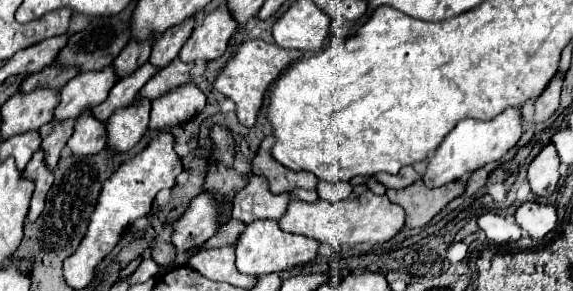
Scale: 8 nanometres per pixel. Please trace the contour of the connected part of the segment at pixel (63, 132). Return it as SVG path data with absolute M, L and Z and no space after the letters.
M69 119L65 123L51 121L51 123L47 123L39 129L39 135L41 135L41 141L43 141L41 149L45 153L45 165L49 169L55 169L63 147L67 145L69 137L73 135L73 127L75 127L75 123Z

